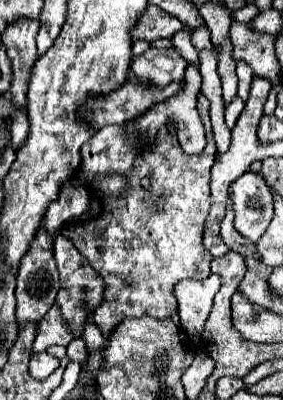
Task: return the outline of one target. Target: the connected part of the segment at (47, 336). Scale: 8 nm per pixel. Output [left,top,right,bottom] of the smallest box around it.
[34,304,72,352]

